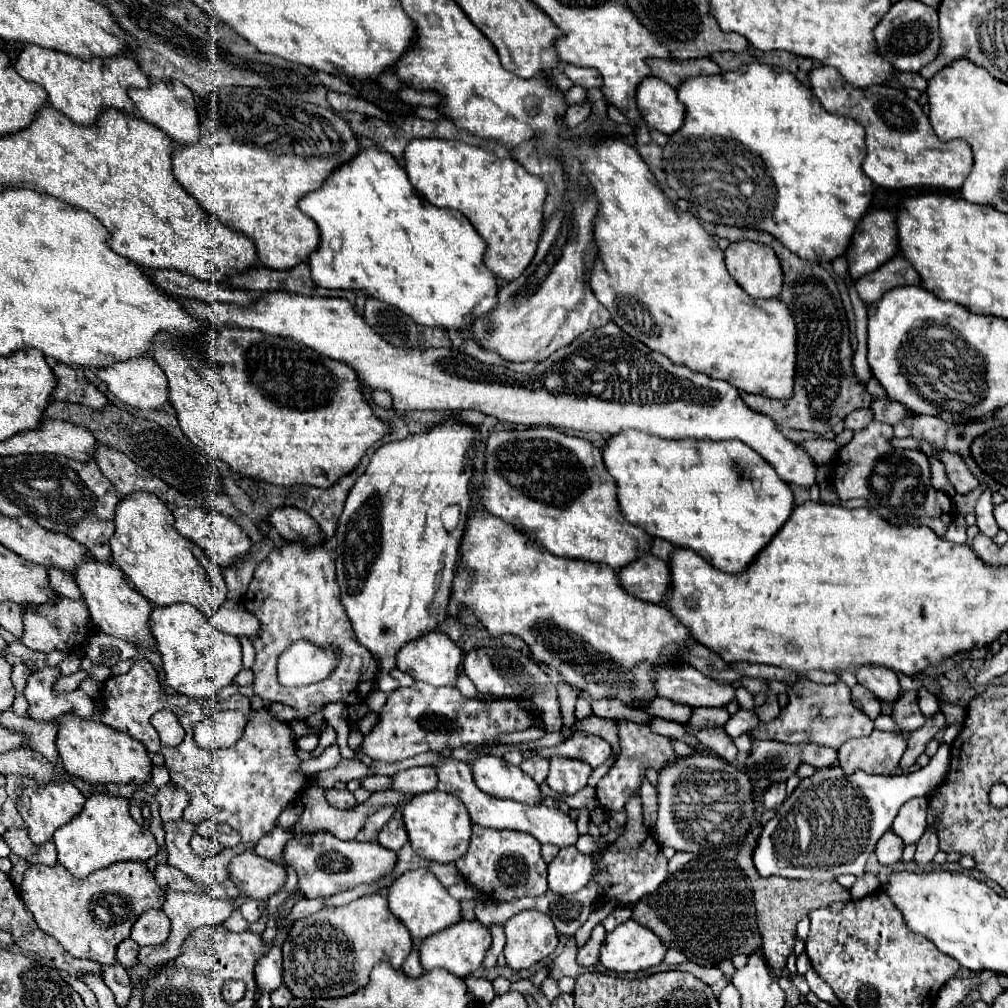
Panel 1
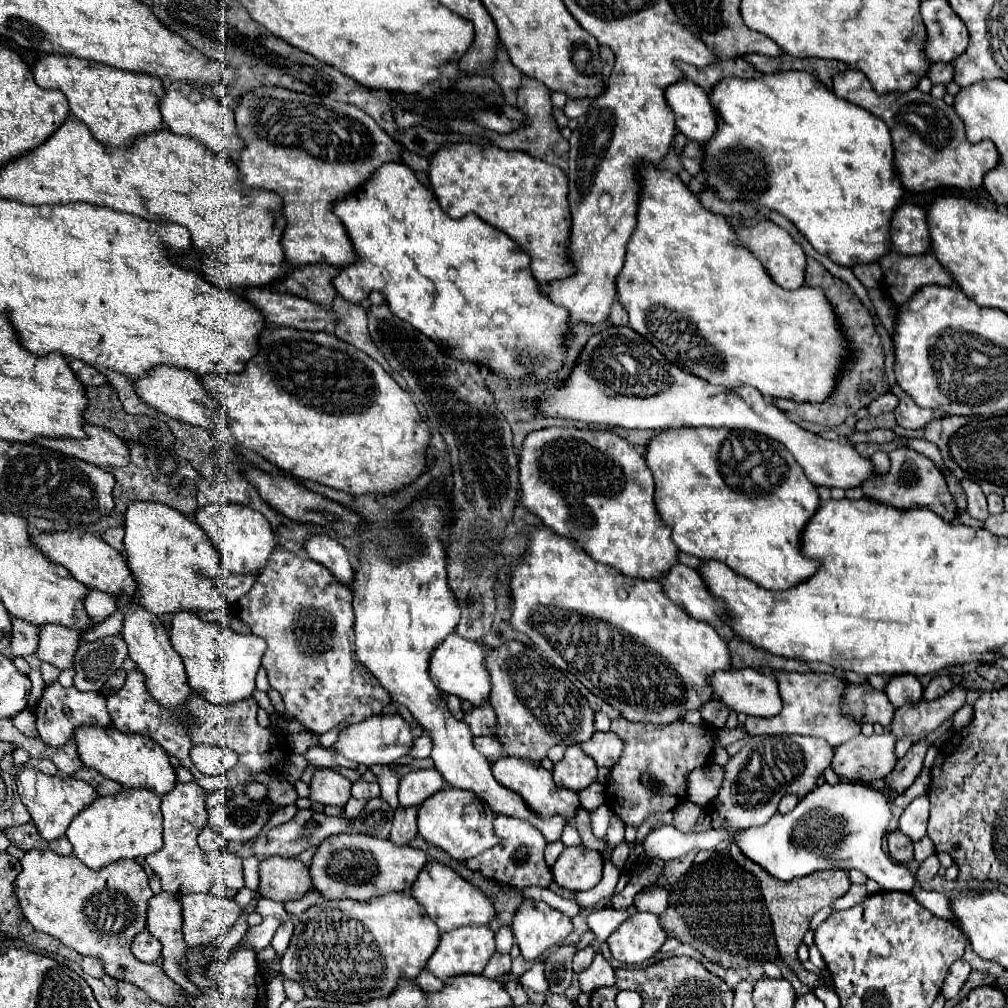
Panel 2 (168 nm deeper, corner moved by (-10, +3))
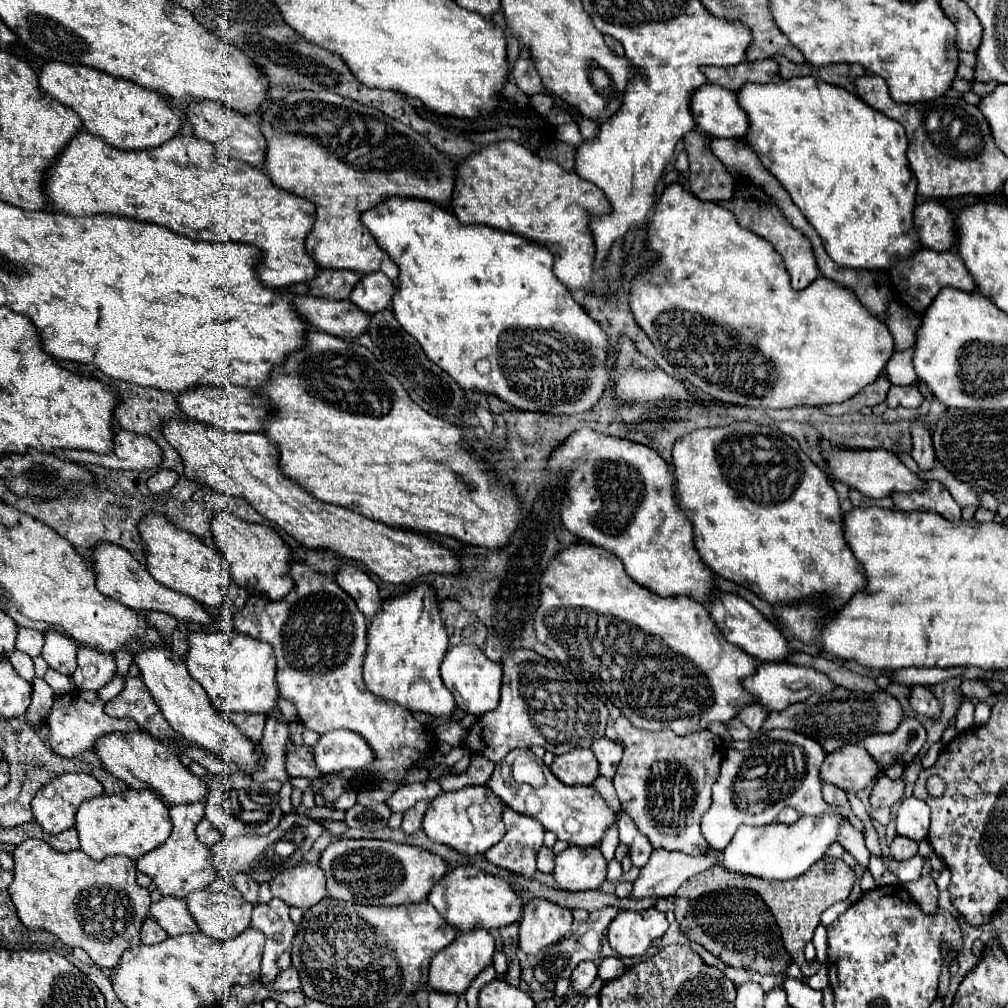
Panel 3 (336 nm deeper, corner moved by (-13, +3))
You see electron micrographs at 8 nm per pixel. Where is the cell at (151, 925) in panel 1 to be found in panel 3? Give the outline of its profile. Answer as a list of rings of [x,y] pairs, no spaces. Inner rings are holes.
[[[162,897],[158,903],[152,903],[150,917],[170,937],[198,931],[198,925],[186,907],[186,901],[180,897]]]

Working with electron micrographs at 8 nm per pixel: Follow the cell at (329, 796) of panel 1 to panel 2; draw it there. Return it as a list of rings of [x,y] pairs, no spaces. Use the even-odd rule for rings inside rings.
[[[331,769],[317,771],[315,777],[311,779],[309,799],[321,805],[345,807],[347,801],[351,799],[351,783],[337,771],[331,771]]]

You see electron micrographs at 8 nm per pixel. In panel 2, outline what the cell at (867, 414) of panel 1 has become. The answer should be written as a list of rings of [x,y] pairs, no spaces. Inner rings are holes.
[[[889,391],[889,393],[881,395],[879,399],[875,399],[875,401],[867,407],[867,411],[869,411],[869,415],[881,415],[881,413],[893,411],[895,405],[897,405],[897,397]]]

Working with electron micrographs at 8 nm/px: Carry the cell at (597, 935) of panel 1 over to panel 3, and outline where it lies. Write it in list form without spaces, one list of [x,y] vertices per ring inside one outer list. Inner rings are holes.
[[[582,961],[578,963],[578,967],[572,971],[572,977],[570,977],[570,985],[574,987],[574,991],[582,993],[586,991],[592,981],[596,979],[596,965],[592,961]]]

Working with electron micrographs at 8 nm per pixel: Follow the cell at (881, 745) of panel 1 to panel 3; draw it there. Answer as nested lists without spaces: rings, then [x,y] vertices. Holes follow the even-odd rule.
[[[846,745],[826,755],[820,767],[820,779],[832,783],[842,791],[858,793],[866,785],[874,783],[878,765],[862,745]]]

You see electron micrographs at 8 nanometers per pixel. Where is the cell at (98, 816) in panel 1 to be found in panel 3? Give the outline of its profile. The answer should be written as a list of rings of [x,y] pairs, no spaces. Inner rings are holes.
[[[126,789],[118,795],[100,795],[84,801],[76,813],[76,829],[80,835],[82,851],[94,861],[108,855],[126,855],[132,861],[160,847],[172,833],[168,807],[150,789]]]

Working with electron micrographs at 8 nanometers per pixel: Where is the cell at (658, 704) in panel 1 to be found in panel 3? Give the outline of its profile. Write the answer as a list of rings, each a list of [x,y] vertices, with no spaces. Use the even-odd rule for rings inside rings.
[[[754,703],[754,705],[744,707],[744,709],[740,711],[738,719],[740,719],[742,723],[746,723],[746,727],[748,727],[754,735],[758,735],[760,729],[762,729],[762,723],[766,721],[766,715],[768,715],[766,707],[762,707],[760,703]]]

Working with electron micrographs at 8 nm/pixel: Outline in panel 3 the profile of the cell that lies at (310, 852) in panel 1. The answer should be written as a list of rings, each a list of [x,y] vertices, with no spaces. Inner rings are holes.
[[[334,839],[320,857],[330,897],[360,905],[410,905],[422,903],[430,889],[450,871],[440,855],[422,847],[378,839]]]

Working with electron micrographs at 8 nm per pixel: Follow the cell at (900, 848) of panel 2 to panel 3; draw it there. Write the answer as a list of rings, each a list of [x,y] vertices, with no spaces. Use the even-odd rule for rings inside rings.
[[[896,837],[892,843],[890,843],[890,855],[898,861],[906,861],[910,857],[914,857],[918,853],[918,843],[912,841],[912,839],[906,839],[906,837]]]

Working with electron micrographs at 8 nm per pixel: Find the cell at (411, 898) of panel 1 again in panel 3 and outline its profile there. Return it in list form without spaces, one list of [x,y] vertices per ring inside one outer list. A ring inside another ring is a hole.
[[[462,865],[452,869],[428,895],[428,901],[438,909],[438,913],[456,929],[500,929],[510,923],[518,923],[522,915],[522,897],[514,893],[510,883],[496,875],[488,875],[482,869]]]

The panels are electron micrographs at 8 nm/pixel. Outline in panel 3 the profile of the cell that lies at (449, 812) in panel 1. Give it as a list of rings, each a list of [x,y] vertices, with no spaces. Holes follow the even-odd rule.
[[[486,785],[464,787],[458,791],[442,793],[434,801],[430,801],[422,827],[426,835],[436,843],[448,845],[462,855],[482,855],[492,845],[496,845],[504,835],[502,811],[504,811],[502,801]]]

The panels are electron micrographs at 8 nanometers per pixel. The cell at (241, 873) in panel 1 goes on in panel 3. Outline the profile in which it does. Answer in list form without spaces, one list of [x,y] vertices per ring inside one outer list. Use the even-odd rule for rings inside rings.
[[[306,861],[278,873],[270,881],[270,891],[290,907],[312,907],[328,895],[324,871]]]

